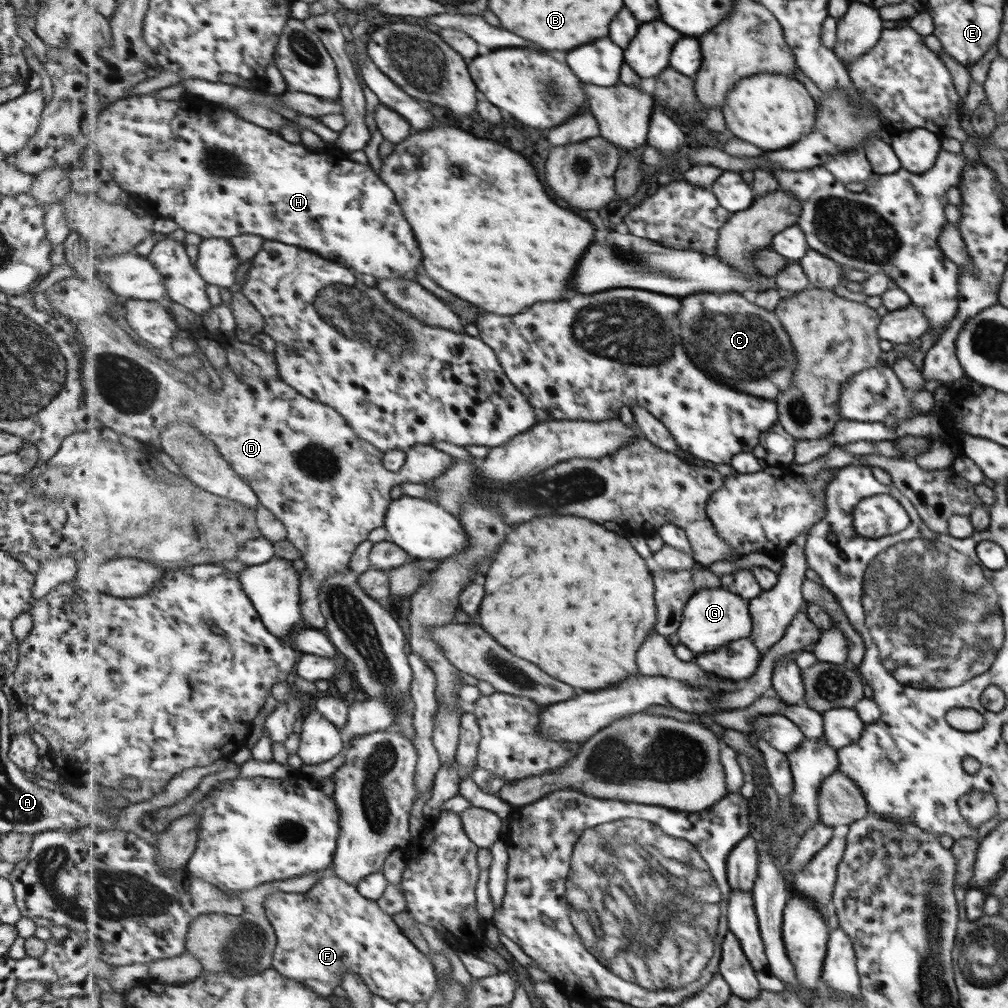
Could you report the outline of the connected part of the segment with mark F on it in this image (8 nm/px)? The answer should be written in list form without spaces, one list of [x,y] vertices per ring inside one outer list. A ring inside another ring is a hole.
[[[332,874],[317,881],[317,884],[306,893],[288,893],[275,891],[268,896],[264,904],[267,918],[278,935],[278,946],[274,954],[274,966],[287,978],[293,978],[325,997],[333,995],[333,990],[340,986],[342,976],[349,971],[360,974],[365,984],[369,985],[373,995],[383,997],[385,1000],[397,1004],[403,1000],[414,1002],[430,1002],[435,995],[438,985],[438,976],[434,962],[419,950],[395,919],[381,910],[375,900],[365,898],[357,886],[345,882],[342,878]],[[315,924],[325,924],[325,928],[313,928]]]

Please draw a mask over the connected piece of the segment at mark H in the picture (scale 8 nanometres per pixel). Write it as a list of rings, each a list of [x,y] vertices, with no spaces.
[[[153,93],[129,96],[110,104],[101,111],[97,126],[97,134],[95,134],[95,127],[89,127],[89,134],[85,134],[85,146],[82,148],[80,163],[102,177],[106,176],[115,180],[123,190],[138,198],[146,212],[150,213],[155,220],[172,219],[183,232],[194,232],[202,239],[229,240],[244,234],[257,234],[271,241],[289,243],[290,246],[312,251],[322,258],[342,263],[347,268],[362,274],[371,274],[376,280],[398,280],[399,278],[417,280],[418,278],[418,270],[423,265],[423,252],[419,248],[419,242],[393,190],[383,182],[379,175],[375,174],[369,163],[363,165],[347,159],[342,154],[337,155],[332,151],[315,152],[302,143],[287,142],[287,139],[277,132],[267,127],[261,128],[258,123],[249,122],[227,110],[195,112],[189,116],[189,106],[185,104],[185,100],[163,100],[157,98]]]

